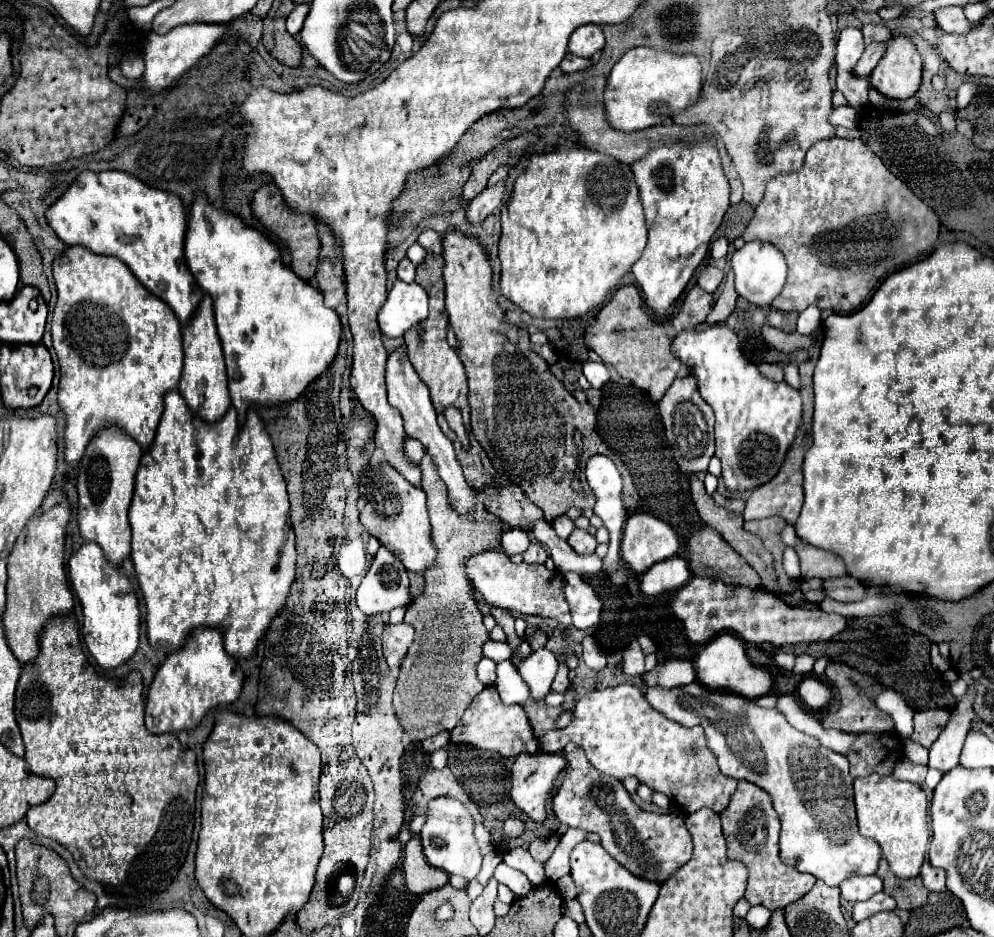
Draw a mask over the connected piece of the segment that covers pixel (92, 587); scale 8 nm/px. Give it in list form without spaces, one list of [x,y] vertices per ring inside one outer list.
[[[86,542],[78,552],[74,552],[68,568],[74,594],[82,604],[82,634],[90,654],[98,666],[106,670],[124,664],[134,656],[140,642],[140,604],[132,582],[124,576],[122,568],[108,562],[104,550],[96,542]]]

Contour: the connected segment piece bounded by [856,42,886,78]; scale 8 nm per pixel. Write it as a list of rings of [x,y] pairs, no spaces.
[[[880,42],[880,44],[870,44],[866,46],[860,62],[856,64],[856,76],[862,76],[862,78],[868,78],[870,72],[876,68],[876,64],[880,62],[880,58],[884,56],[886,52],[886,42]]]

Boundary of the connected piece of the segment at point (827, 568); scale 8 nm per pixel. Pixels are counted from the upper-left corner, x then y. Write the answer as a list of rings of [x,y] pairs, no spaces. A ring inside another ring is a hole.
[[[798,542],[794,546],[798,558],[800,558],[800,572],[804,578],[836,578],[836,576],[846,576],[844,562],[822,548],[816,548],[812,544],[802,544]]]

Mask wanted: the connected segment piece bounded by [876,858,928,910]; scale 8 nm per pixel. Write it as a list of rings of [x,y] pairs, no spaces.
[[[882,858],[880,860],[880,868],[876,872],[880,878],[884,878],[884,892],[892,898],[896,898],[898,908],[902,910],[914,910],[920,908],[926,898],[928,898],[928,890],[922,884],[922,878],[916,876],[912,880],[902,880],[898,876],[894,876],[888,868],[888,862]]]

